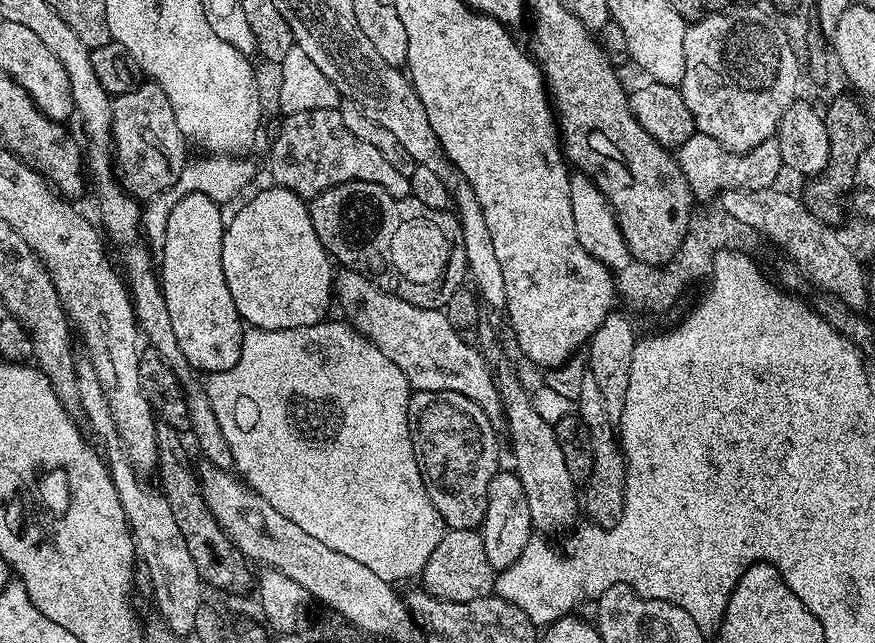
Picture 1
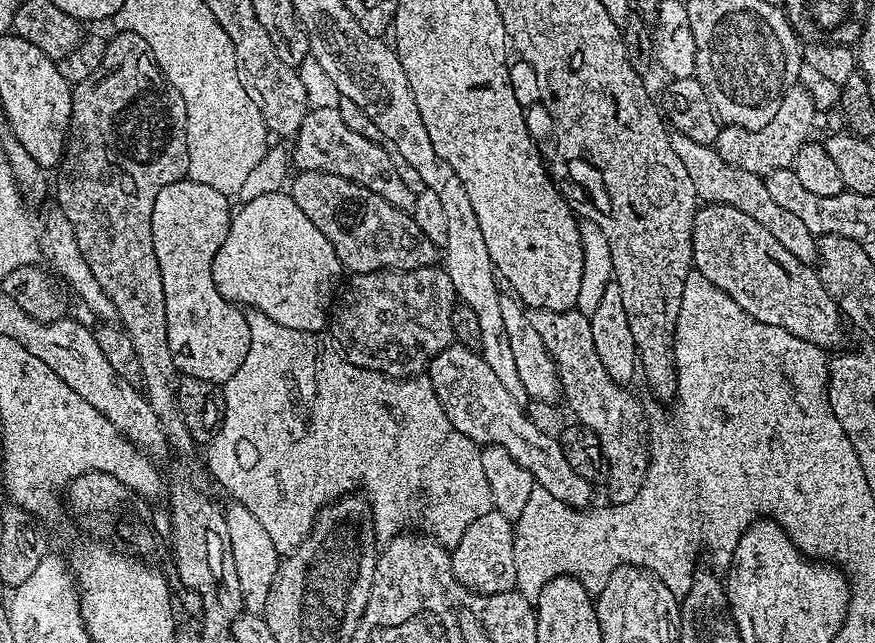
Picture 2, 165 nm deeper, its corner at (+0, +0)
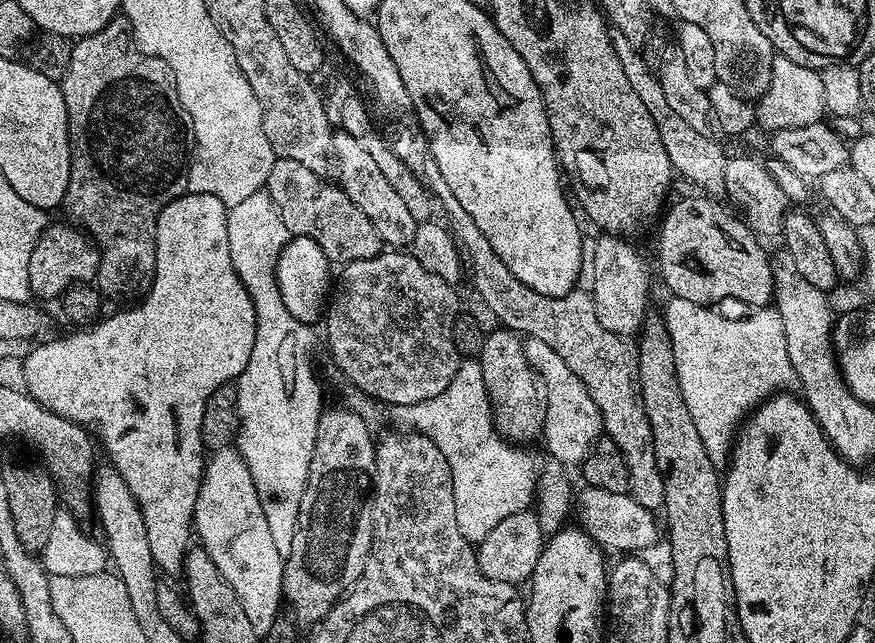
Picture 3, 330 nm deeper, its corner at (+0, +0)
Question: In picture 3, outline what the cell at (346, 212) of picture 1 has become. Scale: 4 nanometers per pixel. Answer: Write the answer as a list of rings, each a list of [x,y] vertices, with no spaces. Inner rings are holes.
[[[277,159],[270,170],[270,178],[266,191],[274,198],[274,206],[278,206],[278,214],[282,214],[282,222],[286,222],[286,230],[292,236],[314,238],[318,246],[322,246],[322,254],[333,265],[343,266],[359,259],[374,258],[382,251],[382,241],[378,230],[350,202],[350,198],[341,190],[339,183],[314,174],[302,166],[302,162]]]

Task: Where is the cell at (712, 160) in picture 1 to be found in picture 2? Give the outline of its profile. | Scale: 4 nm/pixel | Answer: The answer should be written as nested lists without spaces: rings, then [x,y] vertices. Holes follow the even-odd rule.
[[[793,86],[785,92],[782,106],[778,106],[774,118],[761,128],[739,128],[733,124],[721,127],[714,145],[715,150],[730,166],[750,170],[767,178],[774,170],[791,168],[802,145],[809,143],[812,123],[816,120],[816,104],[812,96],[801,86]]]

